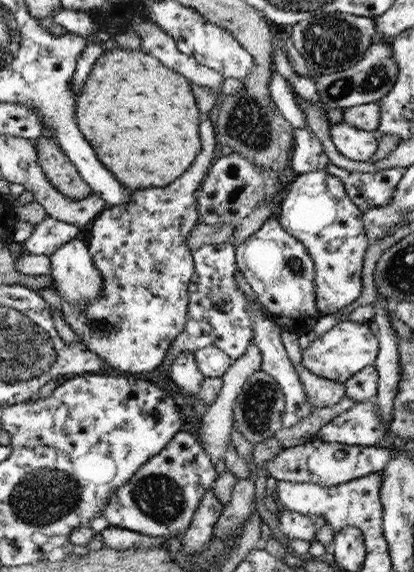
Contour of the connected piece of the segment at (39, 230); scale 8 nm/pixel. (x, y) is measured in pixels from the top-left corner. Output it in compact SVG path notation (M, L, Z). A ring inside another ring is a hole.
M47 216L42 223L35 225L32 234L23 242L22 247L28 254L50 256L62 245L78 238L78 231L83 230L74 224Z

